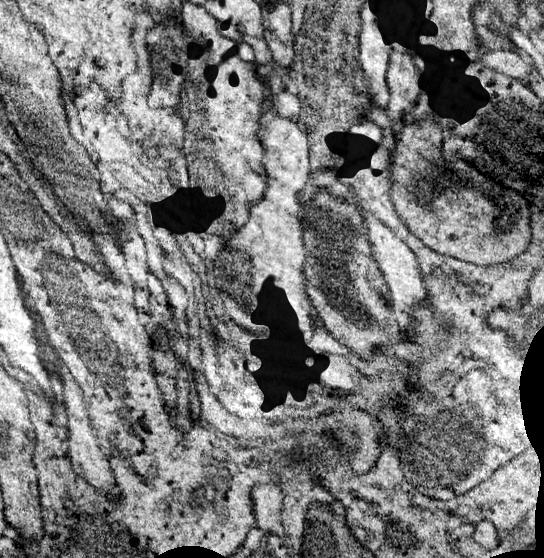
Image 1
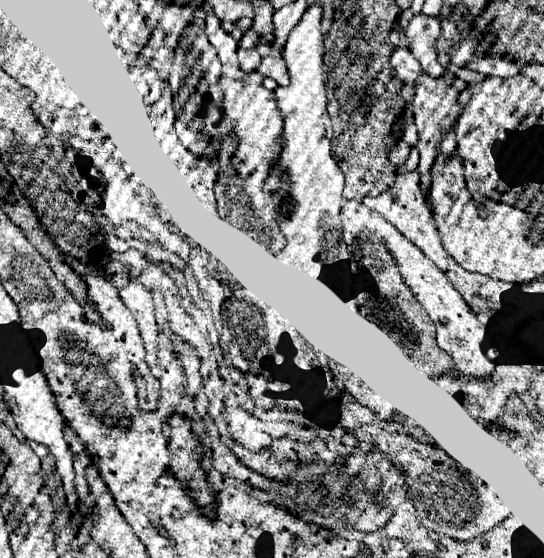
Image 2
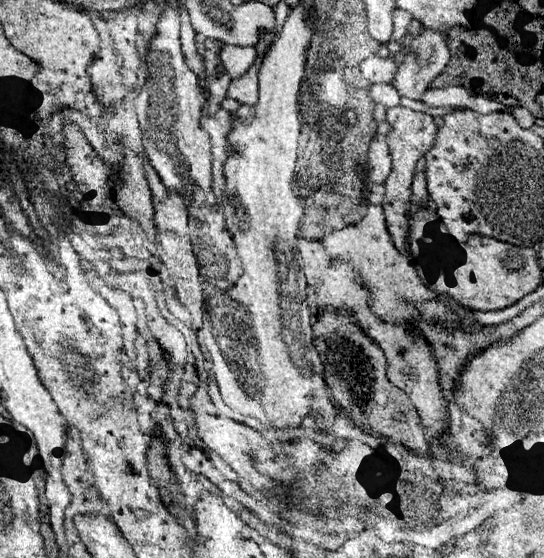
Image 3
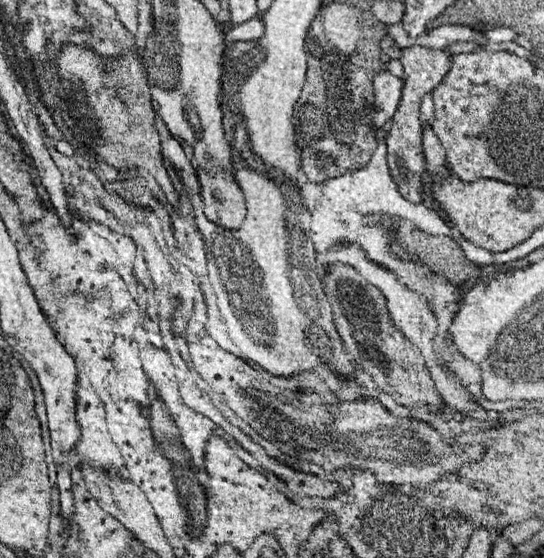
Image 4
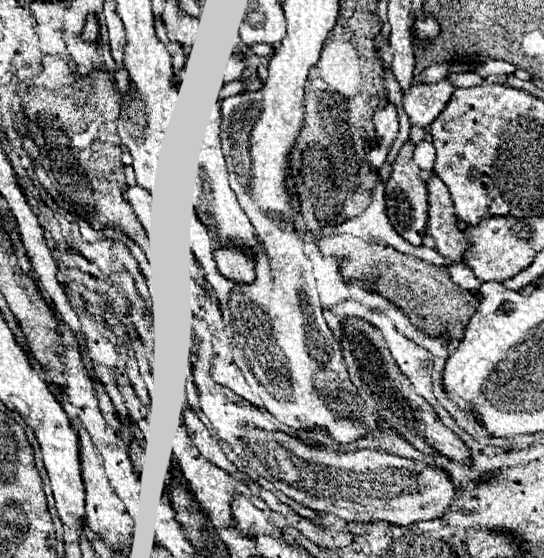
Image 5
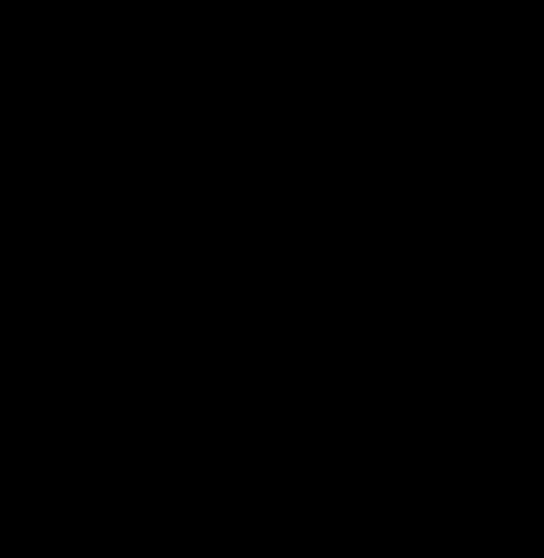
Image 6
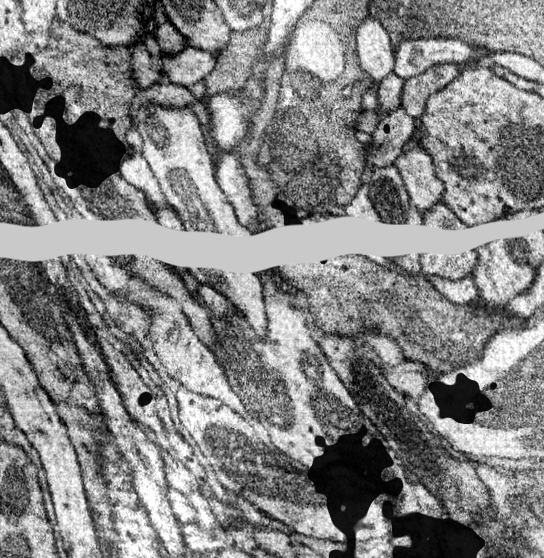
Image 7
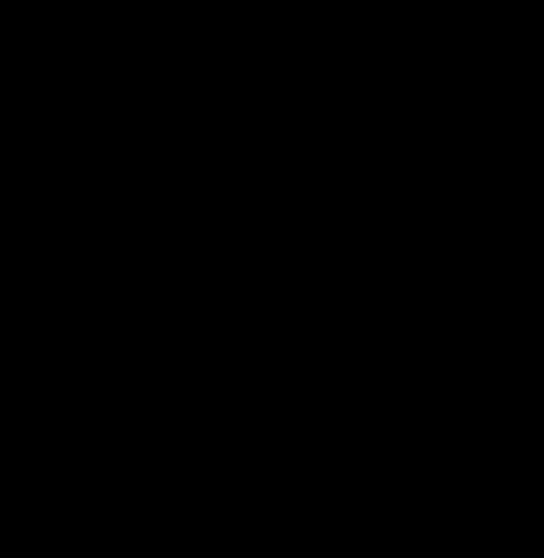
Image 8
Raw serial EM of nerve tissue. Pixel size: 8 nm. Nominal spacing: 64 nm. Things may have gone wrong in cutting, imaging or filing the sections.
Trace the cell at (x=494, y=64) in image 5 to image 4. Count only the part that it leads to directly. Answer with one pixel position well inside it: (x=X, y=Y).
(x=497, y=35)

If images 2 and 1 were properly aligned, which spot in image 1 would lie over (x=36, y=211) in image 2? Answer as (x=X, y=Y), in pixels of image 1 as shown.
(x=28, y=151)

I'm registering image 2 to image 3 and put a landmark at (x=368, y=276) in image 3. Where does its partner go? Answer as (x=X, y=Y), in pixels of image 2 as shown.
(x=405, y=247)

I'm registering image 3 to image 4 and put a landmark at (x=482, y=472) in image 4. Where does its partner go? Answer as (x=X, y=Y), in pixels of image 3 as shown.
(x=479, y=534)

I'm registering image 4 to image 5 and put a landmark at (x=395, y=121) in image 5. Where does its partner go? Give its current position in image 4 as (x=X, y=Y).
(x=396, y=83)

